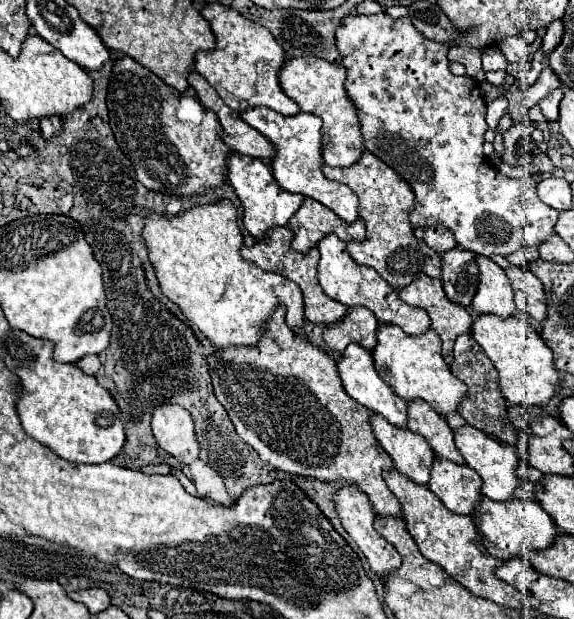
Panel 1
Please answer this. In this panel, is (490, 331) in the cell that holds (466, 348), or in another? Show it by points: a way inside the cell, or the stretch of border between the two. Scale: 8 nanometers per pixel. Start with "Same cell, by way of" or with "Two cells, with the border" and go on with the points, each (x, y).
Two cells, with the border (471, 334), (472, 338), (480, 344), (486, 356), (490, 358), (498, 369), (500, 388), (510, 406)

